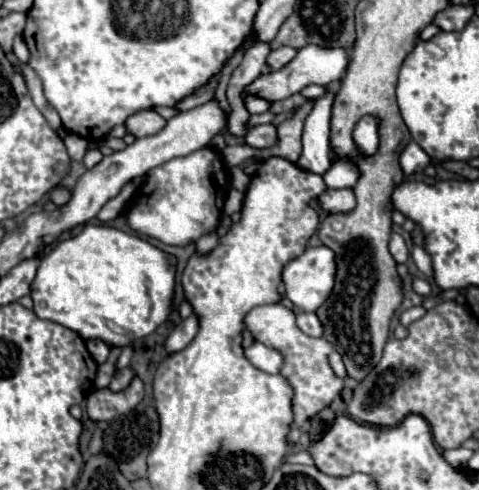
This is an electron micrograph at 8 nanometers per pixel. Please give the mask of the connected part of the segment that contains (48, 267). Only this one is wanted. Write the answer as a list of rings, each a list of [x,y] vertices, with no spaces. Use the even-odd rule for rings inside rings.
[[[83,225],[83,229],[65,241],[55,243],[41,259],[37,275],[29,285],[33,311],[39,319],[55,321],[83,339],[103,339],[109,347],[129,345],[133,339],[153,333],[169,315],[175,289],[175,257],[163,253],[149,241],[107,225]]]

